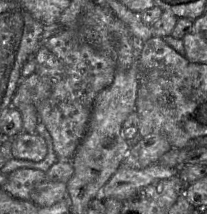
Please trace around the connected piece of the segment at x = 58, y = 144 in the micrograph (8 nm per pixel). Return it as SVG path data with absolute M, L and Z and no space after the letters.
M78 28L61 29L47 40L41 42L34 56L37 63L35 72L51 89L50 96L42 101L37 108L39 121L49 131L59 160L71 160L87 131L93 103L97 94L113 83L116 61L89 45Z

